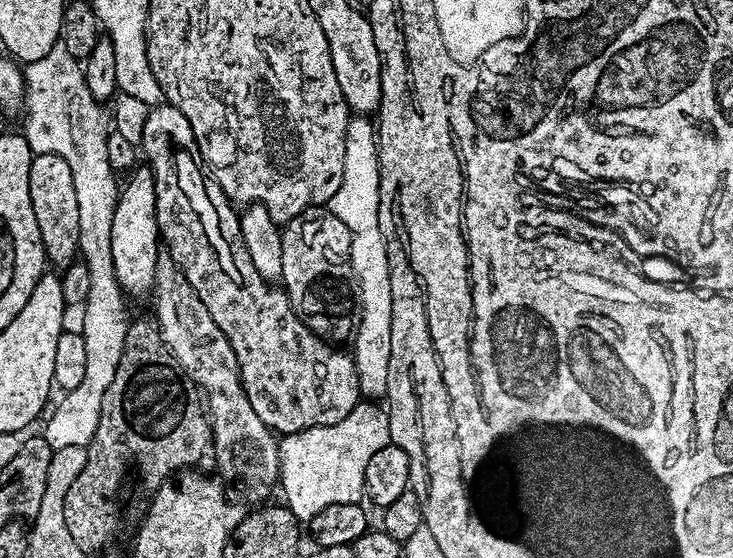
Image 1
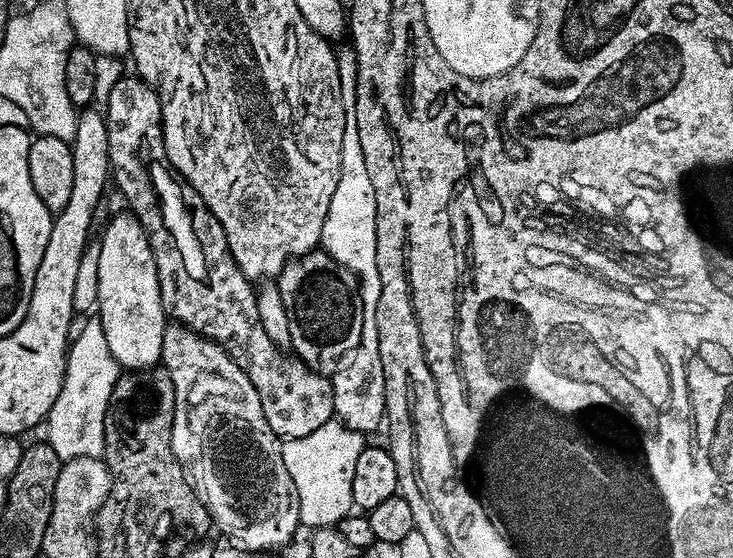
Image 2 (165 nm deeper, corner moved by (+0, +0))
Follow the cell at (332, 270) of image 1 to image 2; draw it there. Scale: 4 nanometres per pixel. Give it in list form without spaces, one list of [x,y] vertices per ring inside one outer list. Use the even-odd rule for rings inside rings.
[[[313,250],[285,264],[278,277],[278,287],[290,322],[291,351],[311,372],[331,377],[360,345],[364,309],[360,281],[327,252]]]

